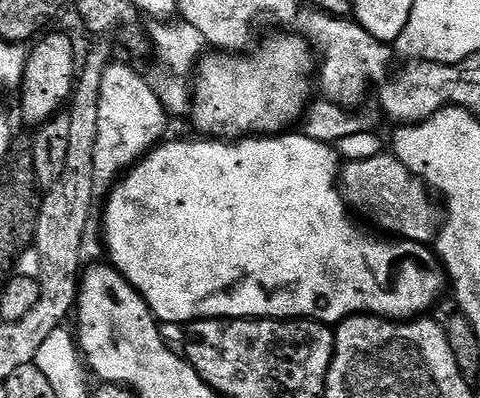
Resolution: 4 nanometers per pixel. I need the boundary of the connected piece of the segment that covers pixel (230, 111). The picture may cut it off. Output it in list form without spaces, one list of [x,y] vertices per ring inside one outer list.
[[[292,34],[279,35],[263,42],[258,51],[206,54],[196,65],[195,82],[192,84],[193,106],[201,107],[201,111],[197,111],[197,122],[191,125],[192,130],[197,132],[200,129],[201,115],[209,115],[209,119],[205,119],[205,137],[226,141],[236,141],[250,135],[282,134],[293,121],[298,122],[311,99],[308,75],[312,67],[314,70],[315,55],[304,36]]]

